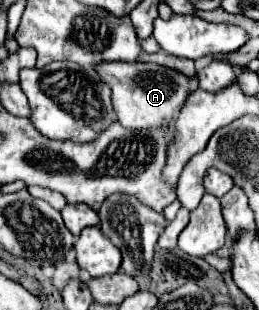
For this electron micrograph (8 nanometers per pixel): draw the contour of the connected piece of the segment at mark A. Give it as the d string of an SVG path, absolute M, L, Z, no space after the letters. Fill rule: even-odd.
M98 63L94 65L102 81L112 89L112 105L118 121L128 129L148 129L158 125L168 125L180 113L186 97L190 95L190 81L186 75L156 65L156 63Z

